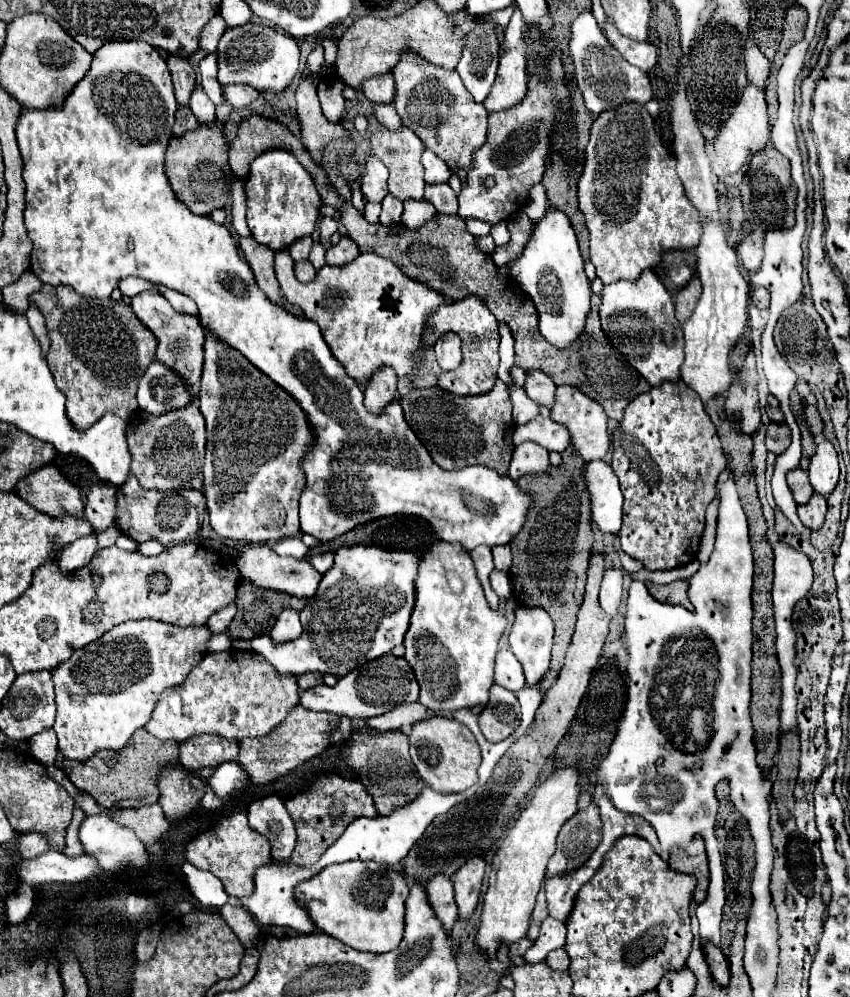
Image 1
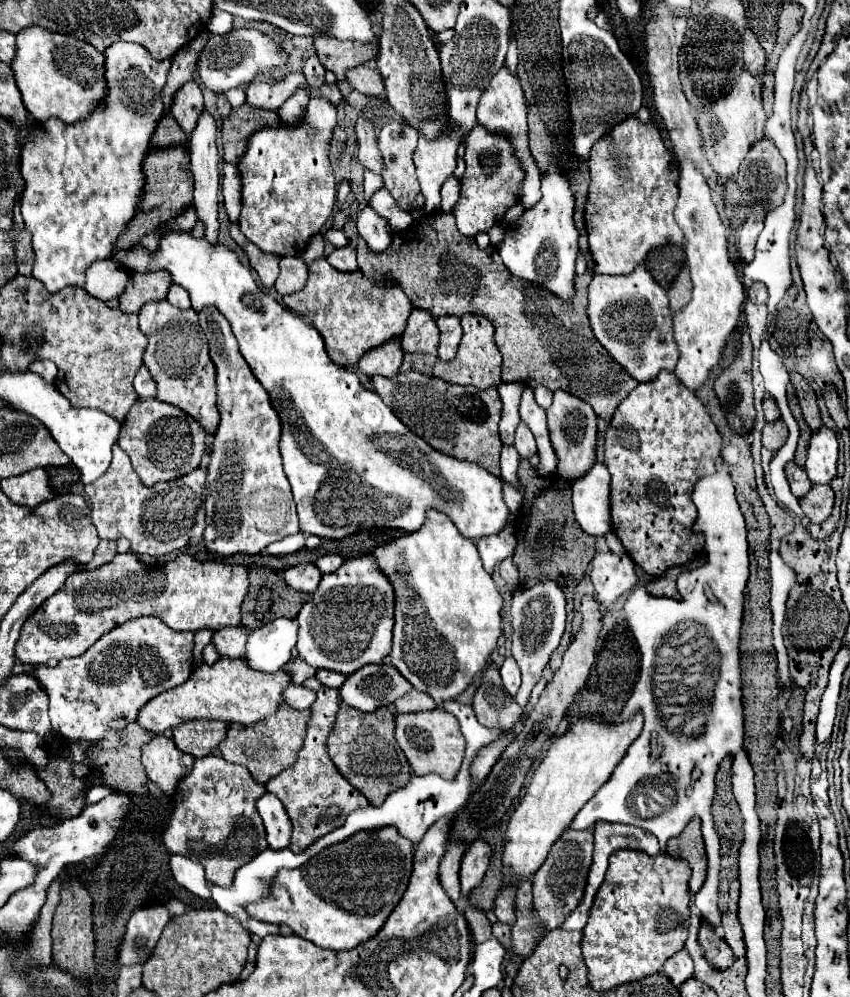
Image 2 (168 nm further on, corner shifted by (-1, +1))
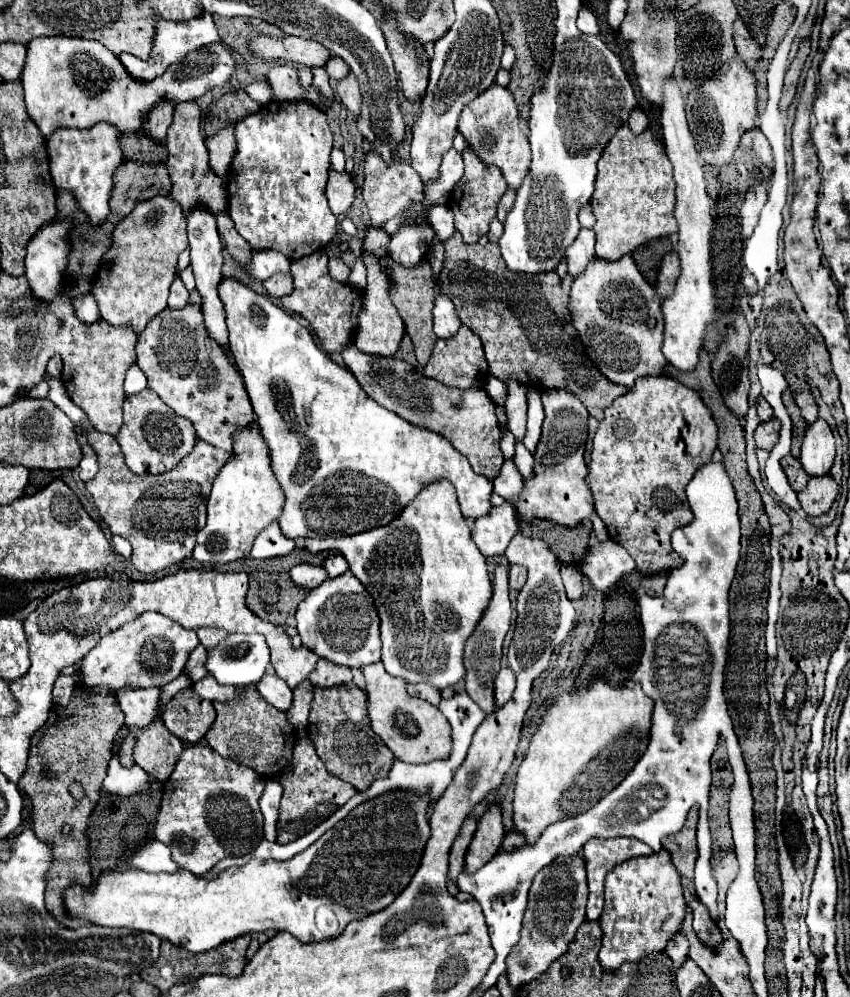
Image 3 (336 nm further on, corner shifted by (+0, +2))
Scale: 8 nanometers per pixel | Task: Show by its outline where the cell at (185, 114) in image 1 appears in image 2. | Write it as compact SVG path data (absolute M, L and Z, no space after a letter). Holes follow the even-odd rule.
M171 113L163 115L161 123L157 125L157 131L153 133L151 147L175 147L175 145L183 145L183 143L185 143L185 133L181 131L181 127L173 119L173 115Z

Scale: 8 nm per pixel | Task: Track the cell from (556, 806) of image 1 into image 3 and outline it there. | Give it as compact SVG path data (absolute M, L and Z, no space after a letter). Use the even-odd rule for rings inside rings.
M602 678L580 692L560 694L548 714L540 720L528 754L518 768L512 816L514 830L522 834L528 844L534 844L550 824L590 810L600 798L604 798L604 794L608 794L608 790L618 786L618 782L624 780L624 776L632 770L648 746L652 706L654 702L642 692L640 684L614 688Z

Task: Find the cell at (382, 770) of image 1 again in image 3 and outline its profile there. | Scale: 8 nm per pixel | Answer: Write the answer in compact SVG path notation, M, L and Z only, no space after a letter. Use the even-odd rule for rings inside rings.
M354 682L314 690L308 734L328 772L352 784L358 792L368 790L376 778L386 778L396 760L388 746L384 746L380 736L372 730L368 718L368 696Z

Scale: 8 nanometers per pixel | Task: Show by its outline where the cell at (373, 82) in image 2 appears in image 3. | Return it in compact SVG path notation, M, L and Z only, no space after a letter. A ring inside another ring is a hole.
M334 56L334 58L326 64L326 72L328 72L330 78L334 78L334 80L342 80L342 78L348 76L350 68L348 68L348 64L346 64L342 58Z

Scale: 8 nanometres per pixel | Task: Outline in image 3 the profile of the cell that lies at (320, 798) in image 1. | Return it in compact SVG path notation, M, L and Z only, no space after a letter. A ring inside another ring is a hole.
M300 738L294 744L292 754L292 766L288 774L280 778L280 784L284 788L282 794L282 806L280 806L280 822L278 822L278 842L286 844L302 834L314 830L320 822L330 818L338 808L342 808L356 792L354 786L342 782L338 776L330 774L324 766L324 762L318 758L314 744L310 738Z

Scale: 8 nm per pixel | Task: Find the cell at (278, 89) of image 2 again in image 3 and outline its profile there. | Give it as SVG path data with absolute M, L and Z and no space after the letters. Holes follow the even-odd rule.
M274 66L268 72L268 84L272 90L272 100L276 102L298 102L298 100L306 100L318 108L328 110L330 106L326 106L326 98L314 88L304 88L298 80L298 70L294 66Z

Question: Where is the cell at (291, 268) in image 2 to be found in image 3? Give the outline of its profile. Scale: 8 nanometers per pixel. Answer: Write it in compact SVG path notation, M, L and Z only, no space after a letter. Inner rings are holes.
M278 272L278 274L270 276L268 280L264 280L264 288L268 290L270 296L282 298L294 290L294 278L290 272Z

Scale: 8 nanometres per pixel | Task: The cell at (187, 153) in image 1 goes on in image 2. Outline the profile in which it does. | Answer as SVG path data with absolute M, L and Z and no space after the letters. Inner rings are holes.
M183 145L167 147L167 149L151 149L145 155L141 171L145 175L145 191L141 195L141 203L137 207L137 215L129 221L125 231L115 241L115 253L119 249L129 249L143 235L157 229L157 225L165 223L169 217L181 213L193 201L193 175L189 169L189 153Z

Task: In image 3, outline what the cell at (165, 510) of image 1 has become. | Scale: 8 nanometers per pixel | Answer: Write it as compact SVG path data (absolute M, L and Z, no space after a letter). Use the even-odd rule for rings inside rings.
M46 374L46 382L50 386L48 398L72 420L82 422L88 428L88 442L92 442L98 452L100 470L86 484L86 490L92 494L94 504L100 512L100 518L108 526L112 536L122 536L132 544L132 564L136 570L150 574L192 556L196 546L196 534L206 524L206 500L212 488L212 478L216 478L216 470L230 458L230 452L216 450L204 440L196 440L196 446L180 466L160 476L136 476L124 464L124 456L114 436L96 432L86 414L68 398L64 384L58 378Z

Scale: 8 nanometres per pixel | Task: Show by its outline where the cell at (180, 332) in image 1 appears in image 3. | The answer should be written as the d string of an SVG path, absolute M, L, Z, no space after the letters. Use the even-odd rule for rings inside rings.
M188 304L180 310L166 308L148 322L136 344L136 364L148 378L148 388L154 390L164 404L178 416L188 418L198 438L230 452L232 434L236 428L254 422L250 398L234 360L208 338L202 322L200 304Z

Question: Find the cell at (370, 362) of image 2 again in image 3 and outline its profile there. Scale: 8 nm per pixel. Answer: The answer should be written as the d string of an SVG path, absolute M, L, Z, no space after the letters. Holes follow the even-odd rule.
M364 254L364 264L368 270L368 286L366 286L366 296L364 296L364 310L360 314L360 326L356 330L356 340L354 346L370 356L382 356L382 358L392 358L398 352L400 340L404 336L404 322L398 316L396 308L392 306L388 298L388 280L384 270L378 264L378 258L372 258L372 254Z

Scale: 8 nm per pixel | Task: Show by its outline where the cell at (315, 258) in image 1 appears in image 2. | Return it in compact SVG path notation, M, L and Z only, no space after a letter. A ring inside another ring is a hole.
M321 235L313 237L313 239L309 241L309 245L307 245L305 253L303 253L305 263L311 263L311 261L315 261L315 259L323 257L323 245L325 245L325 243L323 243L323 237L321 237Z

